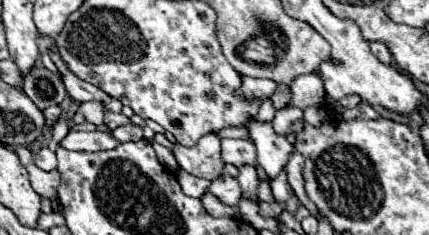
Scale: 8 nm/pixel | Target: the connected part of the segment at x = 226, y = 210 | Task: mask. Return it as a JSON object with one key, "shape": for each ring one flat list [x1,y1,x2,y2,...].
{"shape":[[211,193,203,195,201,201,203,201,203,207,207,209,207,213,213,215,213,217,227,217,227,219,231,219,231,217,237,215,237,207,231,207,231,205,221,203,221,201,219,201,215,195,211,195]]}

